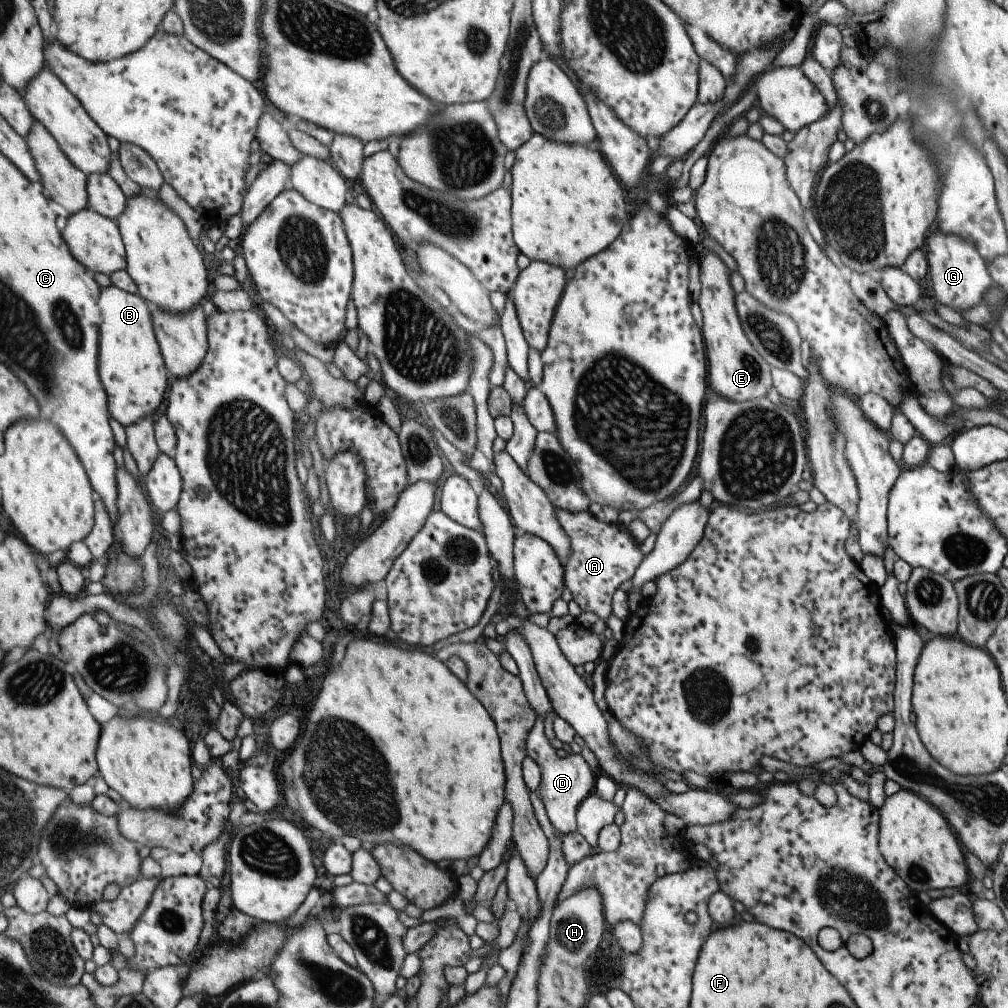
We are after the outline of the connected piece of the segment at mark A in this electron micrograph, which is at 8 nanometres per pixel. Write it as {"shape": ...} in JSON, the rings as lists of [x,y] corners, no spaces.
{"shape":[[[554,508],[554,515],[570,544],[563,564],[564,586],[583,612],[591,612],[605,623],[612,612],[613,593],[621,582],[633,576],[641,562],[643,555],[639,552],[639,544],[633,542],[626,528],[617,522],[602,523],[588,509],[568,511]]]}

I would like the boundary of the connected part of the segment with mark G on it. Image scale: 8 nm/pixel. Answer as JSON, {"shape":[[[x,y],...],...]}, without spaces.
{"shape":[[[936,231],[926,238],[923,249],[935,300],[954,308],[959,313],[961,308],[982,304],[982,294],[991,284],[991,280],[986,264],[972,242],[956,234]]]}

